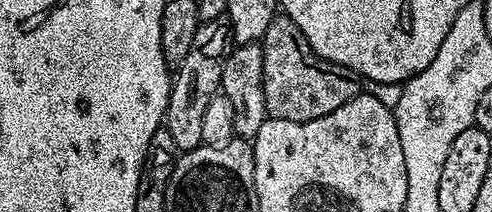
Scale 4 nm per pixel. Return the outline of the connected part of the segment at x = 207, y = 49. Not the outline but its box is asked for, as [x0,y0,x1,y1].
[167,18,231,152]

